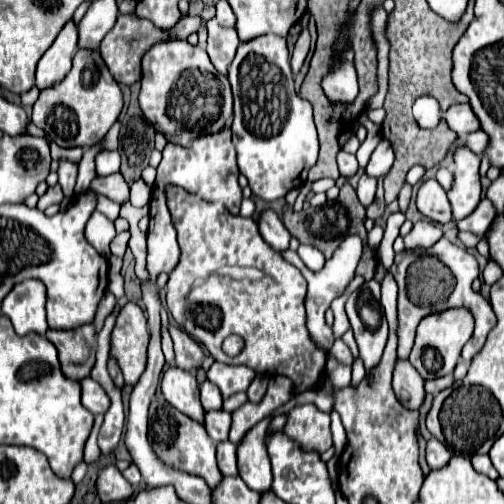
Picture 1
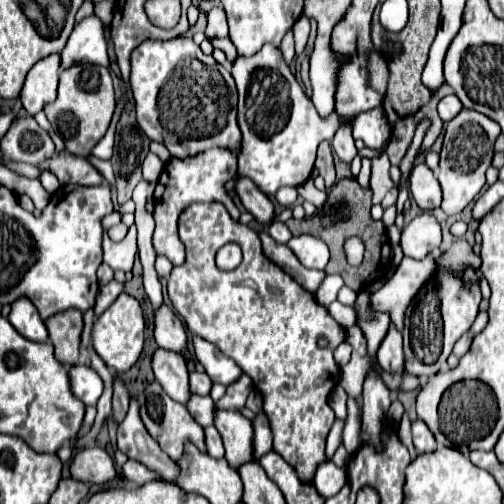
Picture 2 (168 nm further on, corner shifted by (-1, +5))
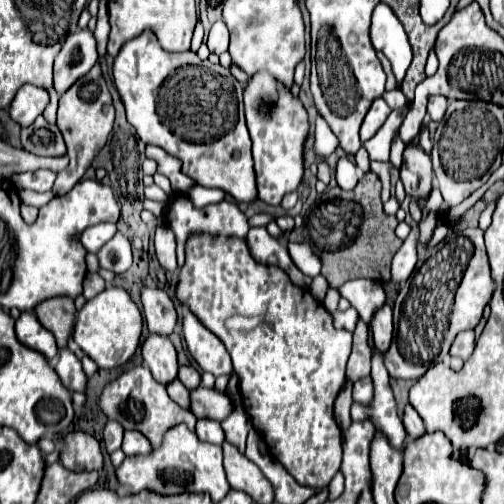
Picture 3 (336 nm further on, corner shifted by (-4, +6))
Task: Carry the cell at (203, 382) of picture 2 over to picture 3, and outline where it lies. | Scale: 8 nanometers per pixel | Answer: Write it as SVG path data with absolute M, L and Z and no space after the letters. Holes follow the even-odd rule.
M187 365L187 367L179 367L177 379L179 379L187 389L195 389L195 387L201 383L201 377L199 377L197 369L191 367L191 365Z

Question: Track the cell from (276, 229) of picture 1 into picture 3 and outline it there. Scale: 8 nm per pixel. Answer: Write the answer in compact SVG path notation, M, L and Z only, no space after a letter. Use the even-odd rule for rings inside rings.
M145 31L139 37L127 41L113 61L113 83L119 91L119 97L125 105L127 121L135 129L135 135L143 143L157 145L167 153L175 155L183 163L183 173L189 175L197 185L219 187L225 193L233 195L237 201L257 199L253 157L251 157L251 139L243 115L243 87L231 75L229 69L201 61L195 53L169 53L161 49L157 37Z

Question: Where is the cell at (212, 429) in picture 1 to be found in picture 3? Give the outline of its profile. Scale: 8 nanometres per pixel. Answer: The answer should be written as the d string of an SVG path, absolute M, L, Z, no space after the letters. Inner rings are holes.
M175 379L167 385L167 393L177 405L181 405L183 409L189 409L189 389L185 385L181 385L179 379Z

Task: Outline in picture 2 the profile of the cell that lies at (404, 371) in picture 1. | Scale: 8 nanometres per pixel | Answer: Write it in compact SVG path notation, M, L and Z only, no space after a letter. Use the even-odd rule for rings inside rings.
M390 326L380 350L378 350L378 362L384 372L390 374L404 374L404 354L402 354L402 334Z

